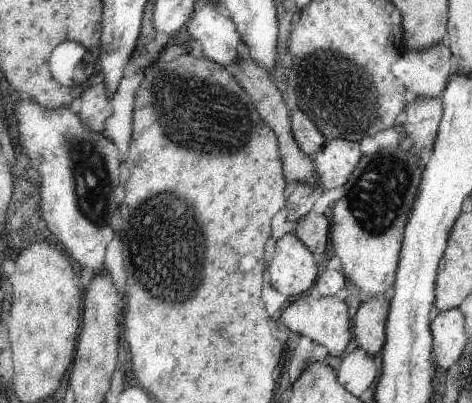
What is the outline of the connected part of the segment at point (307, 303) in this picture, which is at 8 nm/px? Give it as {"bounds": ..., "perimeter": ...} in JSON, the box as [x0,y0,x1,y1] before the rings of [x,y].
{"bounds":[280,296,352,356],"perimeter":[[[300,296],[296,300],[289,300],[287,305],[280,310],[280,322],[285,324],[290,331],[308,336],[310,340],[327,348],[330,356],[340,356],[352,340],[352,324],[348,318],[348,308],[342,298],[312,298]]]}

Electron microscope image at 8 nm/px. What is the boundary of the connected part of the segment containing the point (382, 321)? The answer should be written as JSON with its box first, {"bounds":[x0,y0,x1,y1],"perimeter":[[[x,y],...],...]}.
{"bounds":[355,296,391,356],"perimeter":[[[384,296],[368,298],[361,302],[355,316],[355,334],[358,348],[368,356],[382,352],[386,343],[387,315],[390,314],[391,302]]]}

